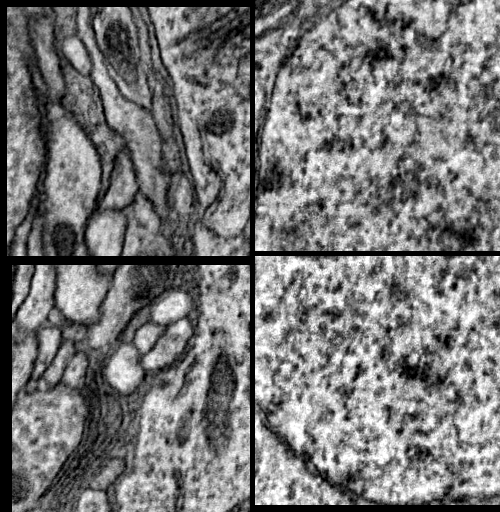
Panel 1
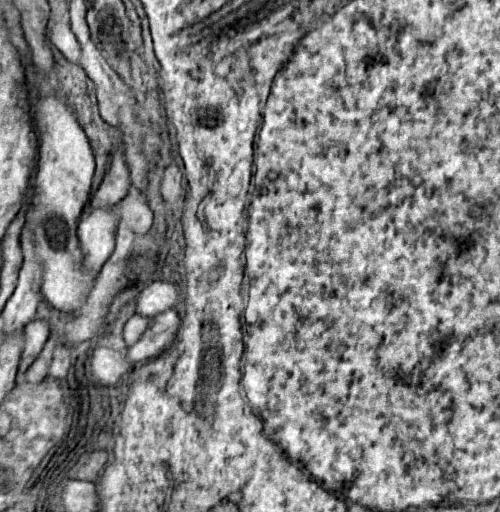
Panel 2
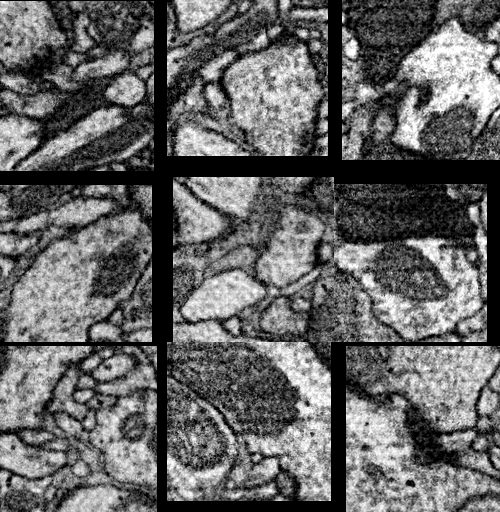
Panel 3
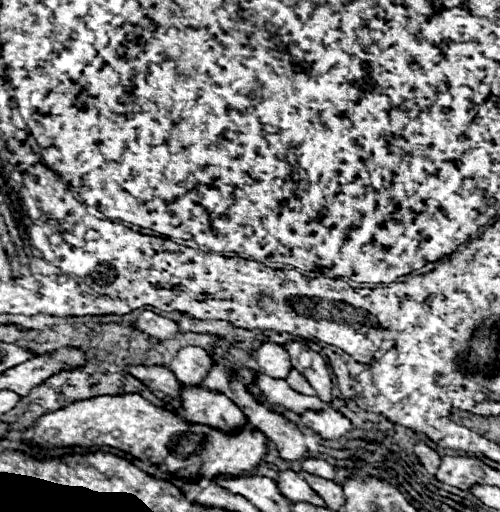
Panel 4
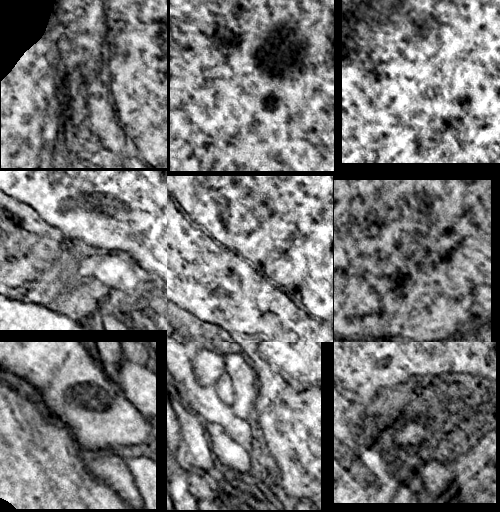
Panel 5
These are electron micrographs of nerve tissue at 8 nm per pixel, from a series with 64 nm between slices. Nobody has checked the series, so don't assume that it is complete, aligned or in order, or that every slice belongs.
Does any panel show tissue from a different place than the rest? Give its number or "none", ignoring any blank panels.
3

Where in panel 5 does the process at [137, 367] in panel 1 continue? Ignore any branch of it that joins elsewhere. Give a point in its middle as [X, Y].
[232, 454]

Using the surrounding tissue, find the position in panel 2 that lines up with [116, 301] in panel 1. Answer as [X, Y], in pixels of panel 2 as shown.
[105, 293]

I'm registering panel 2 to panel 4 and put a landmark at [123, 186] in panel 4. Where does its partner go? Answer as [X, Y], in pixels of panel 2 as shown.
[296, 119]

